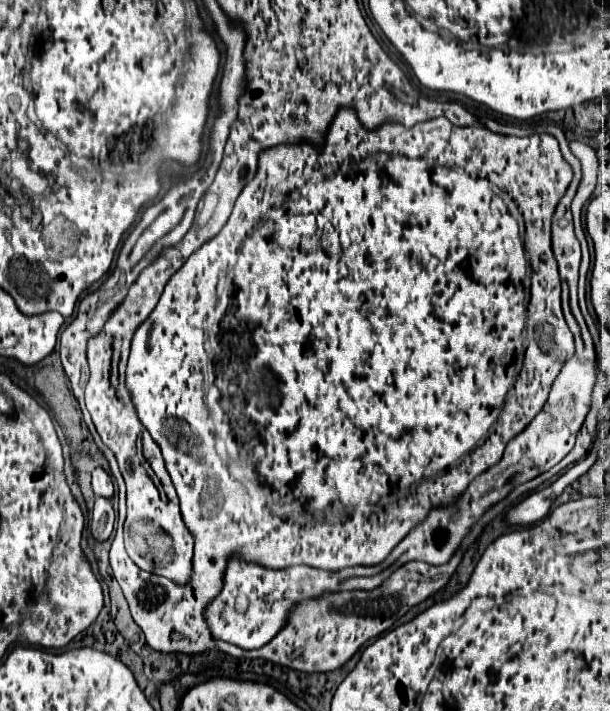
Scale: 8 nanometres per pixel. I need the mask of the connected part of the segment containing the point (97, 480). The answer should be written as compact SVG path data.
M101 467L93 471L93 491L97 497L105 497L105 499L113 497L113 481Z

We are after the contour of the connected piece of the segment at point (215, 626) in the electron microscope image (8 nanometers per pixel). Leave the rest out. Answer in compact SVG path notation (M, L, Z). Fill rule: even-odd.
M231 555L225 567L223 589L205 607L203 617L213 639L237 645L241 649L259 649L279 633L279 627L283 627L291 605L301 599L319 597L325 589L329 589L329 585L335 587L335 573L325 569L295 565L273 571L259 563L245 561L239 555Z

